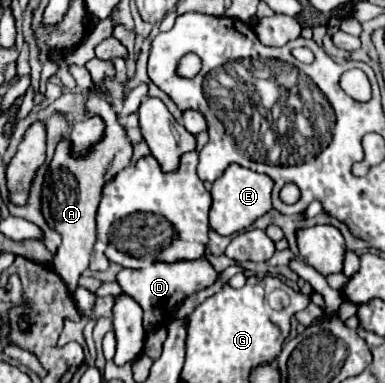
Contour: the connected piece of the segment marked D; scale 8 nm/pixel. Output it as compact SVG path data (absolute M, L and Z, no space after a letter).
M206 258L192 260L192 262L174 262L174 264L164 264L164 262L154 262L148 268L142 270L130 270L124 268L118 274L118 284L122 286L124 294L134 298L140 308L144 310L144 326L146 330L152 330L154 326L162 326L166 316L172 316L176 306L182 304L190 294L212 286L218 278L218 272L212 268L212 264Z

